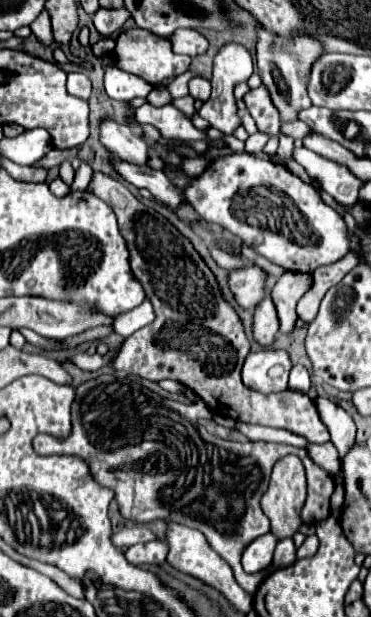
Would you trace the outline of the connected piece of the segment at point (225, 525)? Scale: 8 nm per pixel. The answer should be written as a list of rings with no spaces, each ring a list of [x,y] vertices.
[[[105,374],[95,380],[83,382],[75,388],[75,400],[71,408],[71,434],[65,440],[57,440],[55,436],[41,434],[41,448],[51,448],[53,454],[71,454],[81,456],[93,472],[93,478],[115,490],[115,498],[119,502],[119,510],[125,518],[131,518],[139,524],[151,520],[175,520],[189,528],[195,528],[205,534],[209,546],[229,562],[235,572],[237,584],[255,594],[259,584],[265,580],[267,572],[247,574],[241,568],[241,554],[247,544],[255,538],[269,532],[269,518],[263,514],[259,500],[269,484],[269,474],[275,460],[297,454],[307,472],[307,500],[305,512],[301,512],[301,520],[305,524],[315,524],[330,515],[330,498],[333,494],[333,478],[321,470],[315,462],[309,460],[303,448],[273,444],[273,442],[229,442],[217,436],[211,436],[203,426],[199,426],[199,406],[197,404],[181,404],[175,400],[165,400],[155,392],[147,390],[143,384],[131,380],[127,374]]]

